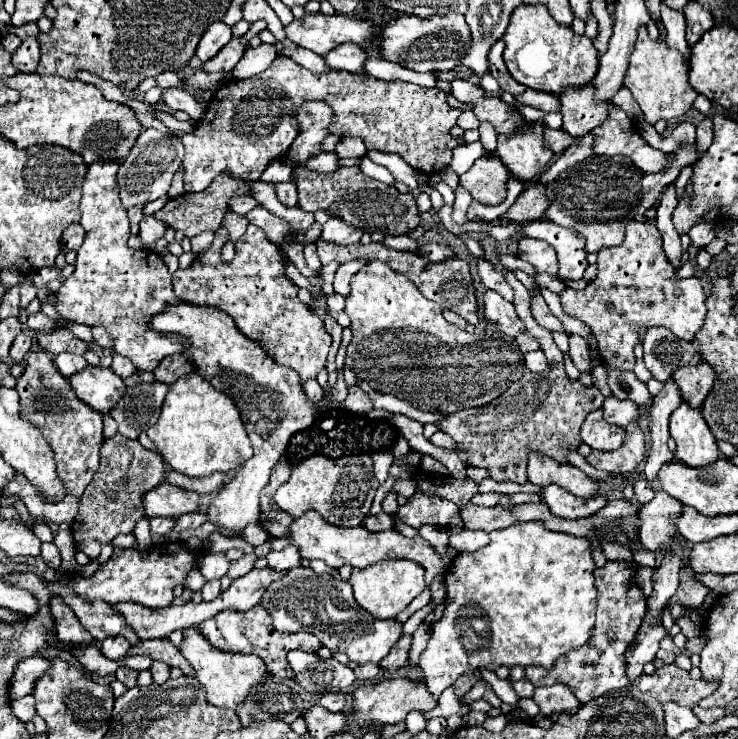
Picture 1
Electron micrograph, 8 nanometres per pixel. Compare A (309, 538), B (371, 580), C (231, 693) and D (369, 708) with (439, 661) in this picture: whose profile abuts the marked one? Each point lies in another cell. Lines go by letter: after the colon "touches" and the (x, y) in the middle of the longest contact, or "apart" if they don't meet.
A: touches (450, 563)
B: apart
C: apart
D: touches (429, 690)

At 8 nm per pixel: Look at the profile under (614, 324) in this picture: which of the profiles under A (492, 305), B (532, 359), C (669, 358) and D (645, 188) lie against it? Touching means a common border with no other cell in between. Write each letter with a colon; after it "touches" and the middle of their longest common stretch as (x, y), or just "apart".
A: apart
B: apart
C: touches (672, 332)
D: touches (623, 238)

